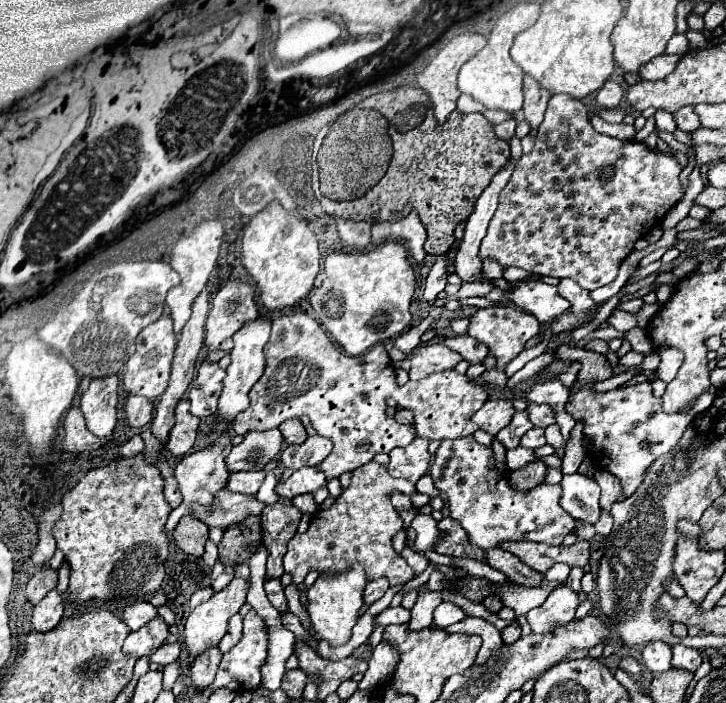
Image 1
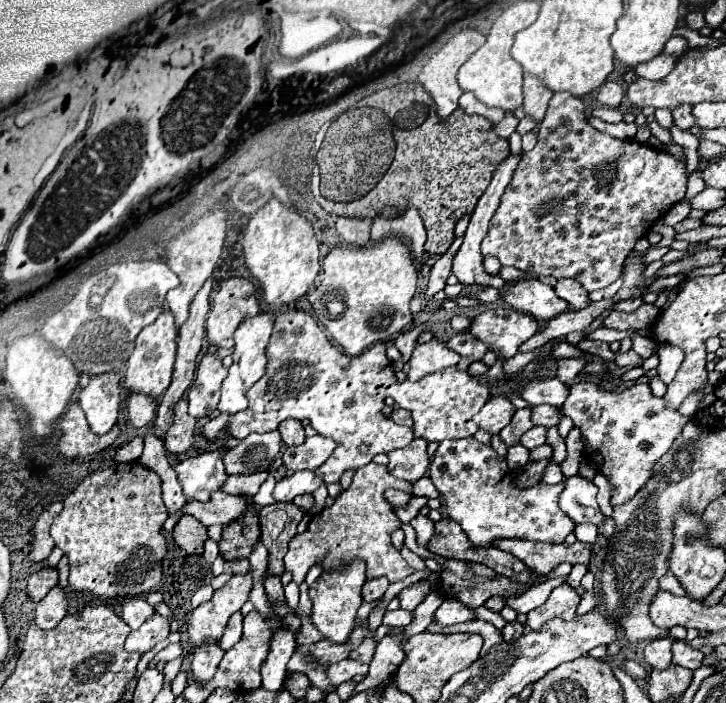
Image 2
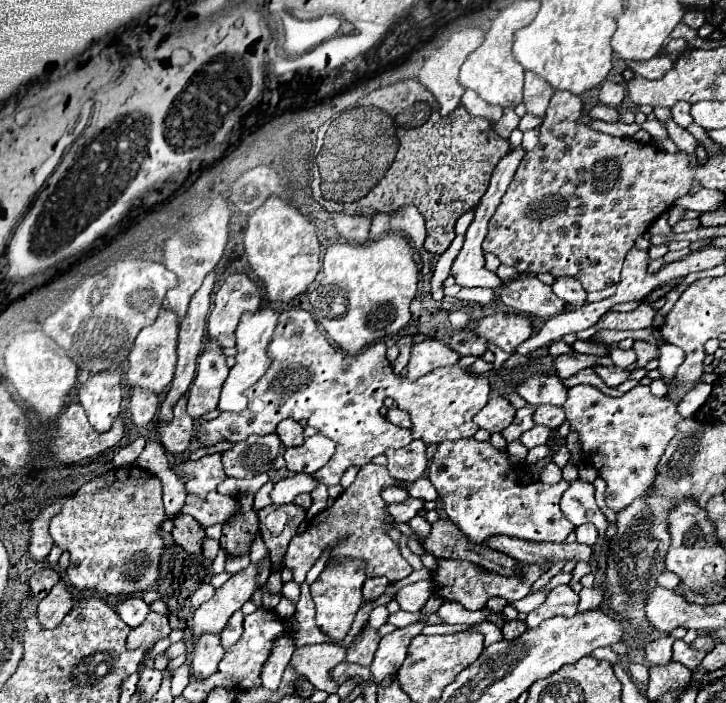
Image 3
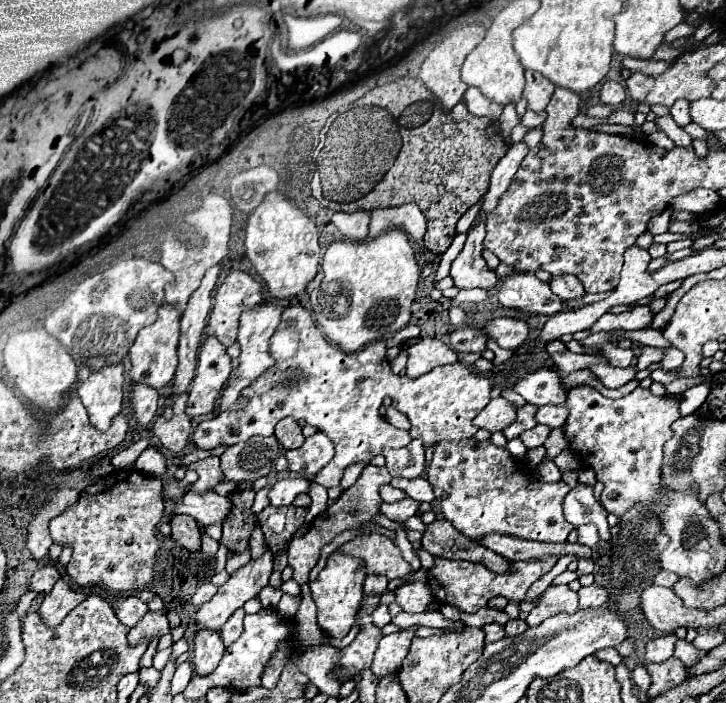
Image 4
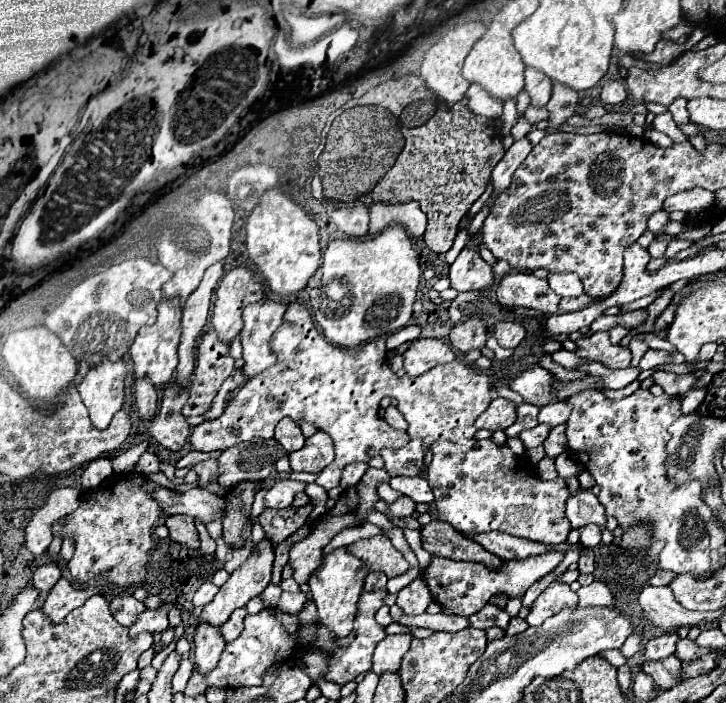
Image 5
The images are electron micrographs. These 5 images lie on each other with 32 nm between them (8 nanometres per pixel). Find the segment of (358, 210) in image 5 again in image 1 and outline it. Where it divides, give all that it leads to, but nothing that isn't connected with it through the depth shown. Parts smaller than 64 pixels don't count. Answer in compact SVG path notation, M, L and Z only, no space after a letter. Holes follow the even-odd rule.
M338 220L338 234L344 246L362 252L370 244L370 222L348 222Z

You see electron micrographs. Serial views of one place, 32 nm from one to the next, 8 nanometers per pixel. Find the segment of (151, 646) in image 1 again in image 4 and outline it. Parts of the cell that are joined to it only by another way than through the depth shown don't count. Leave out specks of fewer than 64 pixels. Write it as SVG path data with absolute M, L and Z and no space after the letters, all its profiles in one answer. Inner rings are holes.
M148 612L138 626L130 628L128 632L128 644L136 646L140 644L140 640L148 638L150 642L154 638L160 638L164 634L170 632L170 626L168 626L168 620L166 620L166 614L164 612Z

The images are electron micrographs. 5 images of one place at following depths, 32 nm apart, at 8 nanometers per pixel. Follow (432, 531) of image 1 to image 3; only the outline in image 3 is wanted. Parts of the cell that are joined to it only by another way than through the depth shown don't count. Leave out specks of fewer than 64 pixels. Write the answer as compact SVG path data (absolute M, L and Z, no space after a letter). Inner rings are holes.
M414 516L408 524L410 524L410 528L418 534L418 542L420 542L420 544L424 544L422 540L426 540L426 538L428 538L428 532L432 530L432 524L430 524L424 516Z

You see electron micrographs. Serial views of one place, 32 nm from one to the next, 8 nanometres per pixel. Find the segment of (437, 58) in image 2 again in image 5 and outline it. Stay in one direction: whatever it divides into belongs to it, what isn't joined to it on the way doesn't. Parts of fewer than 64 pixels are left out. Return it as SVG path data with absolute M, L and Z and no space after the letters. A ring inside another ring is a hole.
M466 22L462 26L456 26L454 30L450 30L440 42L436 42L424 56L422 68L420 68L420 76L426 82L426 86L446 102L446 106L454 106L456 102L460 102L468 90L468 82L462 78L462 64L464 58L468 56L468 52L472 50L472 44L476 44L476 40L480 40L480 36L484 34L484 24L482 22Z

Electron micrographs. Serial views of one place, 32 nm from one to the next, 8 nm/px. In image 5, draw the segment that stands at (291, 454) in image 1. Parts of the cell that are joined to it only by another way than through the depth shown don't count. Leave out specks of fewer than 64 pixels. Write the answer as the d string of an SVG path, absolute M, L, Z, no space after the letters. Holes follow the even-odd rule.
M318 430L314 436L306 438L304 448L288 454L288 458L290 458L292 470L318 474L322 468L326 468L334 460L334 442L326 432Z

